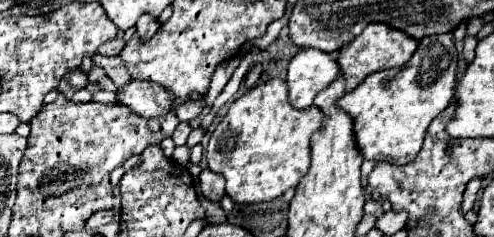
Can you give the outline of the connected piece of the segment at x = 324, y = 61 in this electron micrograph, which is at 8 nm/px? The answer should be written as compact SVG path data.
M300 50L288 64L288 90L290 104L294 108L312 106L314 96L326 88L336 76L340 68L332 54L320 50Z

